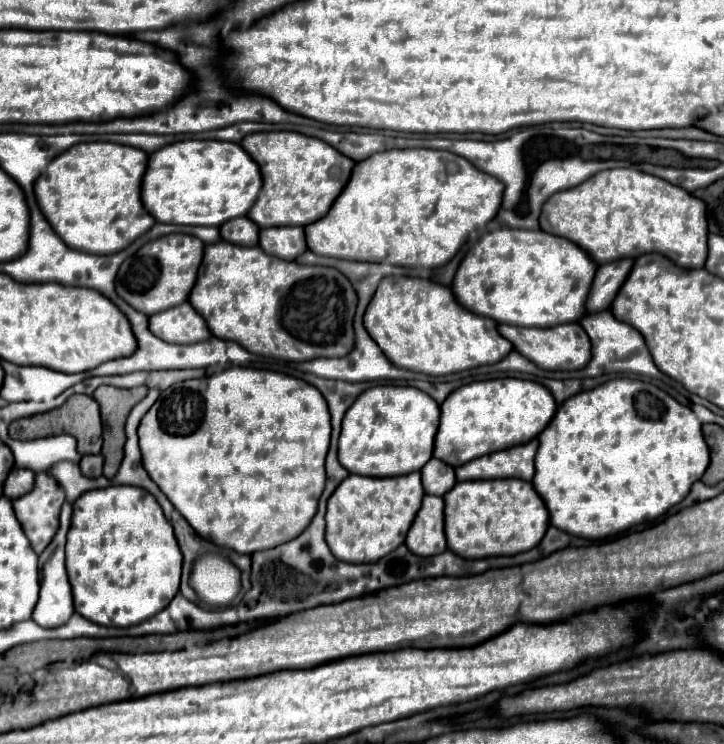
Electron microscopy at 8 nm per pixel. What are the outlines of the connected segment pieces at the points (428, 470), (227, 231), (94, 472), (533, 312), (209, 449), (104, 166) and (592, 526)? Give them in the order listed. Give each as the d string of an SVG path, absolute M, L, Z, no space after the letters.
M438 458L428 460L426 466L420 470L420 474L422 474L422 486L426 488L426 494L444 496L456 484L454 468Z
M246 216L228 220L220 226L220 234L226 242L242 244L242 246L258 244L258 230L260 228L254 222L250 222L250 218L246 218Z
M92 454L82 456L82 460L80 460L82 474L90 476L90 478L98 478L102 474L102 462L104 462L104 458L100 454L98 456L92 456Z
M500 228L484 234L464 256L452 282L456 300L498 324L548 328L580 322L592 288L596 262L572 240L544 230Z
M232 366L218 374L196 378L196 380L184 380L178 384L172 384L158 396L158 400L152 404L152 408L146 412L138 426L138 438L140 438L140 452L142 452L142 464L148 470L148 476L158 484L158 488L168 496L168 500L174 504L174 508L188 520L188 524L206 540L236 550L238 554L254 554L258 550L274 548L282 542L292 540L298 536L306 524L310 524L316 508L318 498L324 490L326 472L324 472L324 458L330 446L330 412L326 408L324 396L318 392L318 388L310 386L304 380L298 380L294 376L274 372L274 370L254 370L254 368L242 368Z
M112 142L76 144L54 158L34 184L36 200L62 240L82 252L120 252L146 234L156 220L146 212L140 190L148 154Z
M628 378L610 380L602 386L596 386L594 390L586 390L586 392L580 392L580 394L568 398L564 404L558 406L558 412L554 414L550 424L538 434L538 442L540 442L540 446L536 452L536 474L534 474L532 484L534 484L536 492L542 496L542 500L546 500L546 508L550 512L550 522L552 522L552 526L556 526L568 534L576 534L576 536L584 536L584 538L604 538L604 536L616 534L620 530L626 530L626 528L642 522L646 516L654 518L654 516L664 514L670 506L678 504L690 492L692 484L696 480L700 480L704 470L708 468L708 446L704 442L702 428L700 428L696 414L690 408L676 402L666 392L662 392L660 388L656 388L648 382L628 380Z

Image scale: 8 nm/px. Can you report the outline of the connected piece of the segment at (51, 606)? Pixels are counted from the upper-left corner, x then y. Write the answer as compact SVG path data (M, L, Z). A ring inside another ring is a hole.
M66 502L62 506L60 512L60 528L52 540L52 544L40 554L40 558L48 558L42 564L42 582L40 582L40 600L34 608L32 620L42 626L42 628L58 628L62 624L66 624L66 620L70 620L70 616L74 614L74 604L72 604L72 588L70 588L70 580L66 574L66 564L64 564L64 544L66 544L66 532L70 526L70 516L72 516L72 506Z

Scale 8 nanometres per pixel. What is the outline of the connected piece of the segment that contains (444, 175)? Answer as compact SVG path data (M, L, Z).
M386 150L356 164L350 184L330 212L306 226L312 252L346 260L370 260L408 268L442 268L466 244L468 236L484 228L502 208L502 182L480 172L466 158L448 150Z

